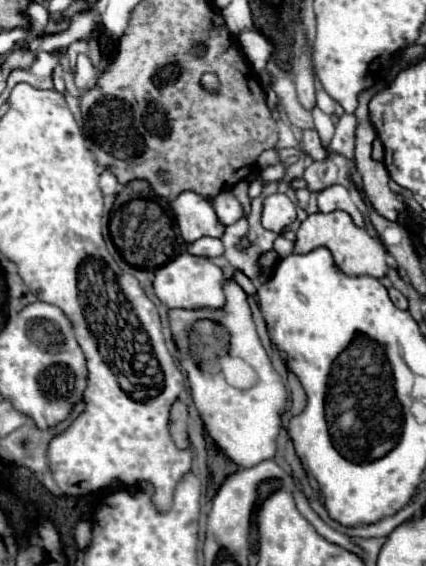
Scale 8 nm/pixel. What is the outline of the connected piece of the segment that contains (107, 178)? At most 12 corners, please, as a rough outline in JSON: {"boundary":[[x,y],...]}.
{"boundary":[[103,170],[99,186],[103,194],[115,194],[117,178]]}

